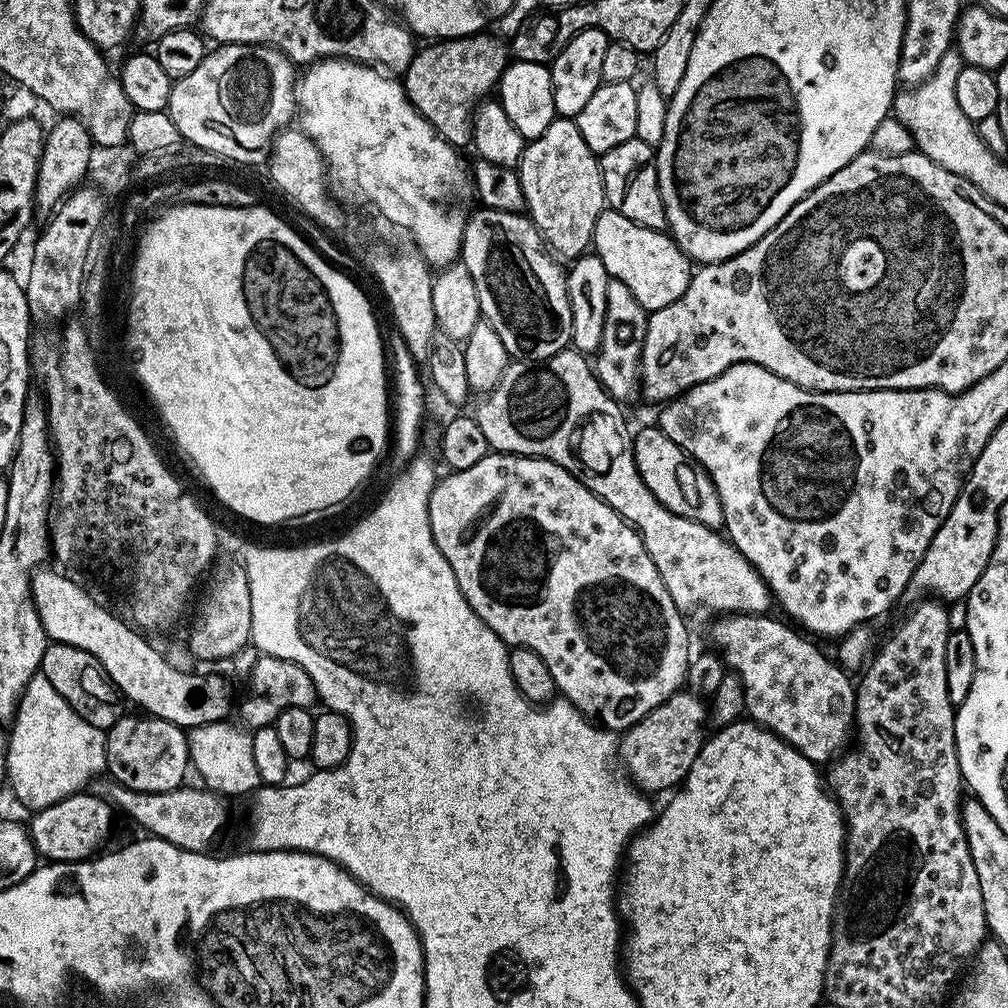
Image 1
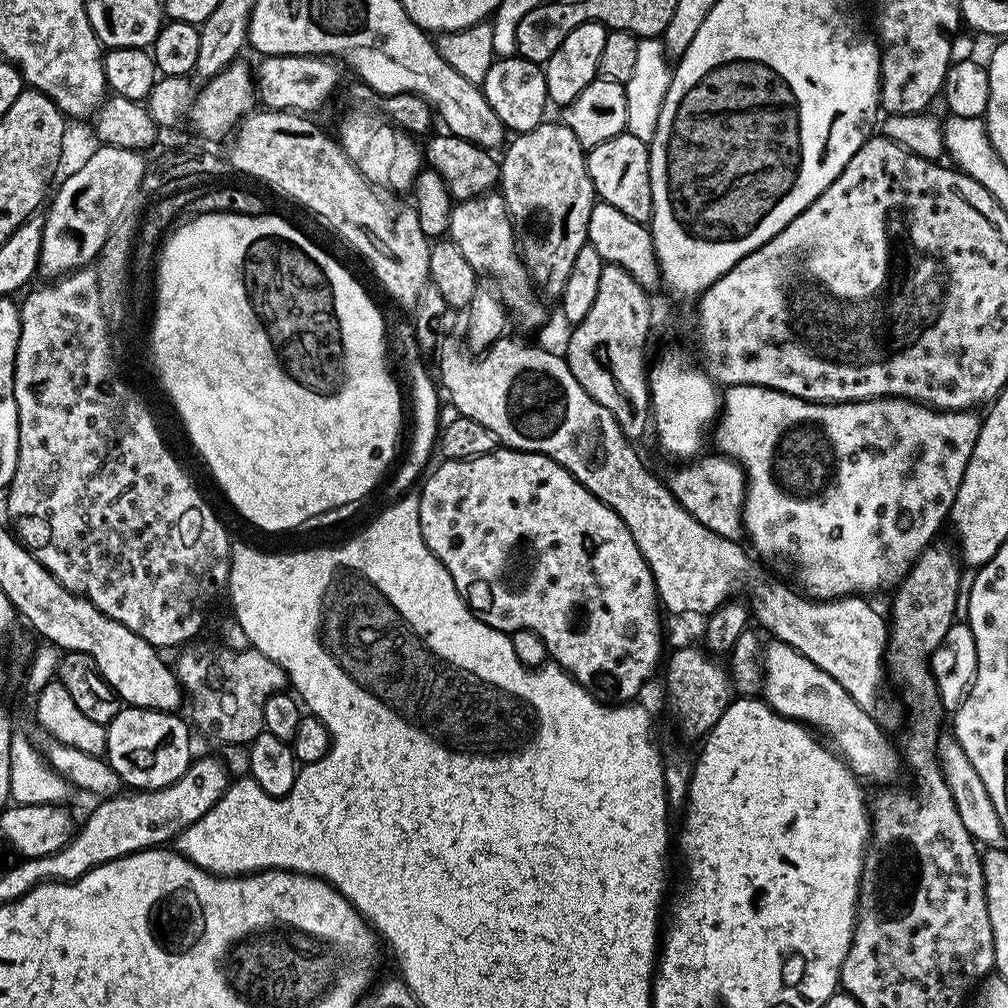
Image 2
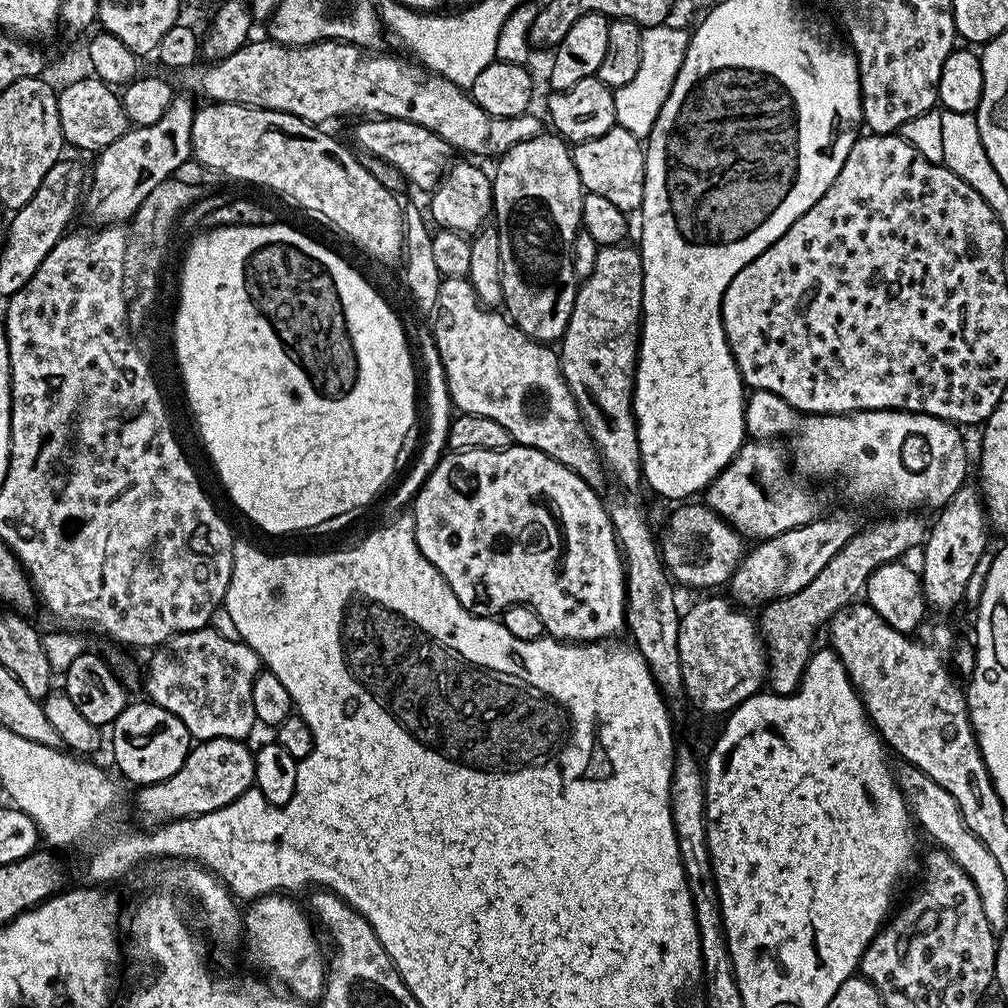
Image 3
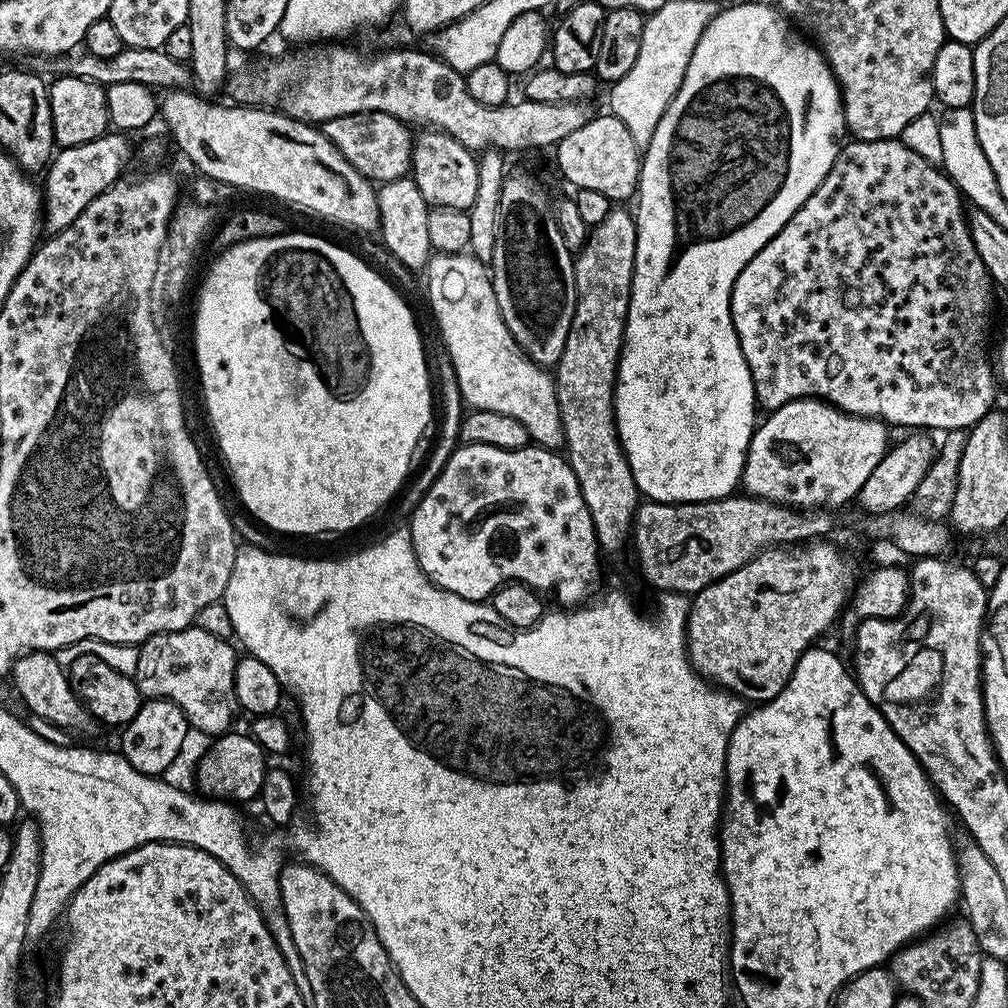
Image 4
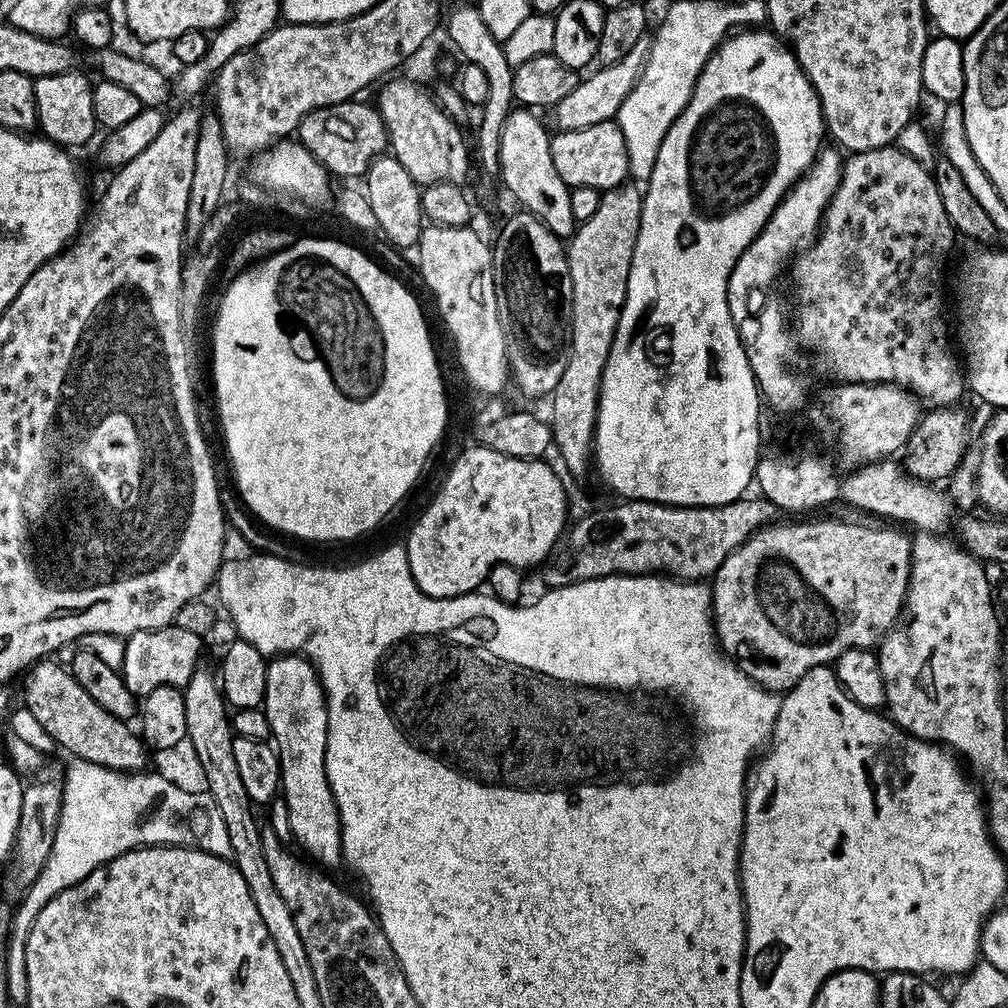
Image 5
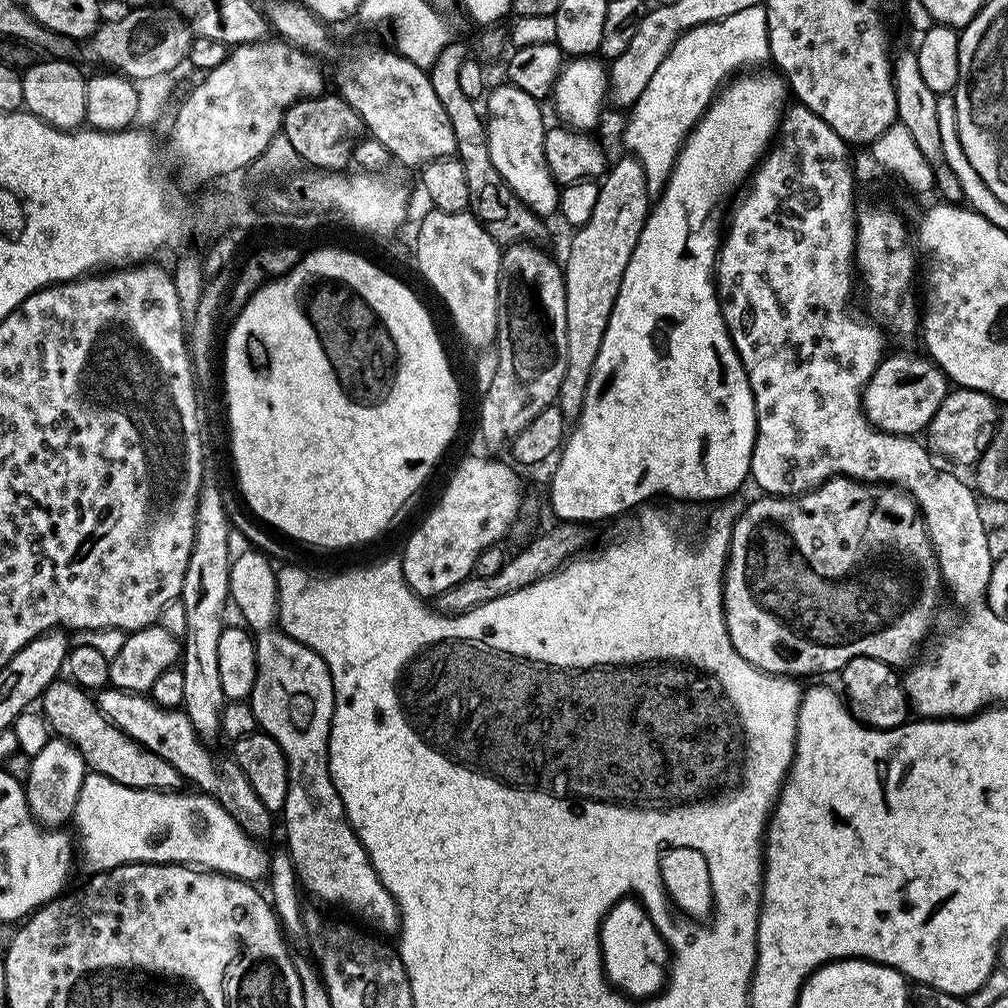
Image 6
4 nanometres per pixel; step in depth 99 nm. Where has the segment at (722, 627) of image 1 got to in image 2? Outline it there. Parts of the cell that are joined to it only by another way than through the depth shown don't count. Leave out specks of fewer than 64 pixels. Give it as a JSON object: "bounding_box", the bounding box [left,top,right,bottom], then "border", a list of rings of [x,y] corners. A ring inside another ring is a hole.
{"bounding_box":[762,640,904,786],"border":[[[777,640],[771,643],[769,647],[765,647],[762,654],[762,696],[765,703],[780,716],[790,717],[791,720],[824,731],[833,751],[858,778],[866,780],[867,777],[880,784],[878,786],[897,783],[896,780],[904,774],[903,755],[895,743],[888,740],[889,735],[885,729],[874,722],[872,716],[866,714],[830,674],[826,674],[804,655],[799,655],[793,647]]]}

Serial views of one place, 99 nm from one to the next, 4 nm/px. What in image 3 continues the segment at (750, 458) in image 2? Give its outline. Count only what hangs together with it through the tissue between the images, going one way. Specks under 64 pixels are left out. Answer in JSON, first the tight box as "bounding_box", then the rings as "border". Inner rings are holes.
{"bounding_box":[744,391,968,510],"border":[[[753,391],[751,395],[747,397],[747,400],[744,406],[744,426],[745,426],[747,435],[752,438],[780,438],[776,436],[789,436],[789,438],[792,439],[792,452],[790,448],[790,454],[791,454],[790,460],[791,460],[791,463],[795,465],[794,468],[797,473],[799,473],[798,471],[800,471],[806,476],[817,476],[817,478],[820,480],[828,480],[831,478],[831,476],[844,476],[844,484],[846,487],[848,487],[848,492],[850,495],[857,496],[857,498],[860,500],[868,500],[871,498],[871,496],[873,496],[873,498],[876,500],[878,499],[885,500],[885,502],[888,503],[890,507],[892,507],[890,508],[892,510],[920,510],[916,508],[922,507],[923,504],[929,504],[929,506],[932,507],[932,510],[939,510],[943,508],[945,504],[948,503],[948,500],[950,499],[950,497],[953,496],[954,493],[958,491],[958,489],[965,487],[965,484],[967,481],[964,479],[966,479],[968,476],[968,448],[966,445],[964,445],[963,434],[960,433],[963,431],[961,431],[961,429],[957,427],[957,425],[950,424],[946,420],[939,420],[937,416],[927,416],[926,414],[922,414],[921,412],[906,412],[906,411],[897,410],[894,408],[887,408],[886,410],[870,410],[869,412],[854,412],[854,413],[845,414],[842,416],[818,416],[815,414],[801,414],[797,412],[796,409],[790,407],[790,405],[788,405],[785,400],[783,400],[782,398],[778,398],[778,394],[770,394],[769,392]],[[911,440],[912,440],[912,461],[910,461],[909,464],[907,464],[907,462],[904,461],[904,451],[907,450],[908,443],[910,443]]]}

